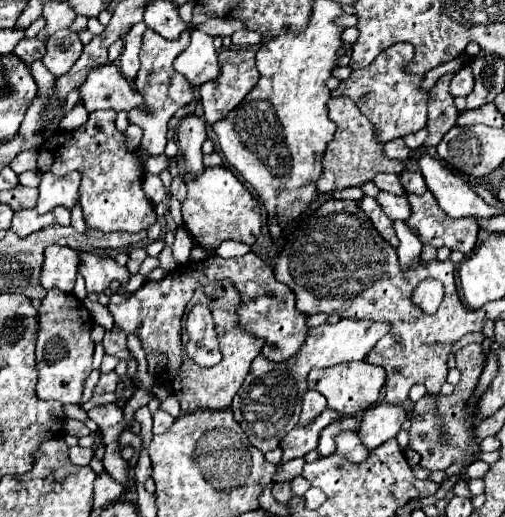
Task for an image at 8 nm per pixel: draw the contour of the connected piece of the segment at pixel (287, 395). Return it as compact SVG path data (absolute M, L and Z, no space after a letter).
M343 318L337 324L323 324L317 328L311 328L305 344L301 350L285 360L285 362L269 362L263 354L259 354L253 364L251 372L245 378L243 386L233 398L231 410L235 414L235 420L245 430L245 436L253 446L257 446L263 454L269 450L275 450L285 434L293 430L299 422L301 412L301 396L307 390L307 374L313 366L327 368L341 362L351 360L363 360L375 346L377 340L381 340L389 330L391 322L373 322L373 320L349 320Z

